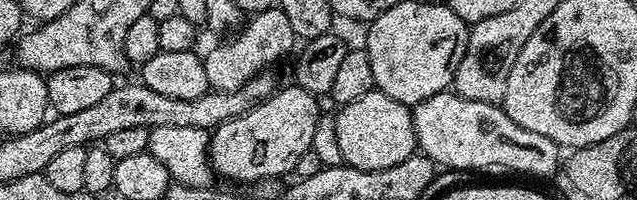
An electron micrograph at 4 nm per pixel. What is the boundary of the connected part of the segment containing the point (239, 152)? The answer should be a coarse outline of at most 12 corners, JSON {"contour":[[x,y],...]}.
{"contour":[[288,84],[209,134],[212,171],[258,184],[313,144],[320,99]]}

